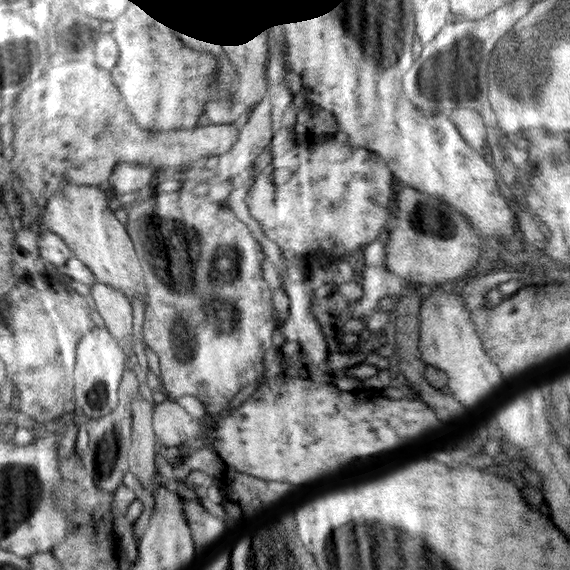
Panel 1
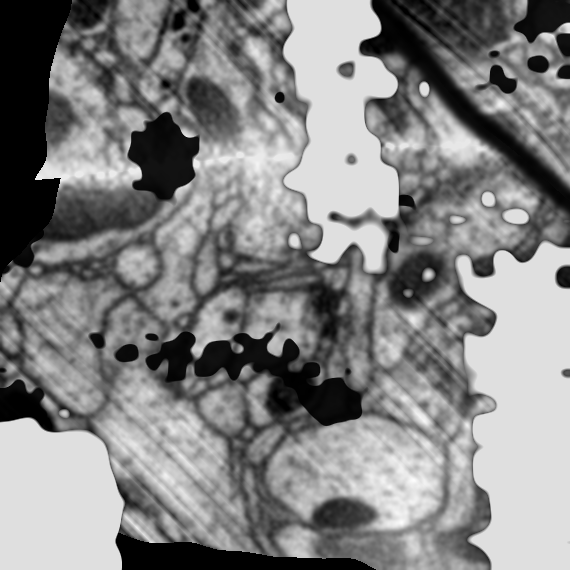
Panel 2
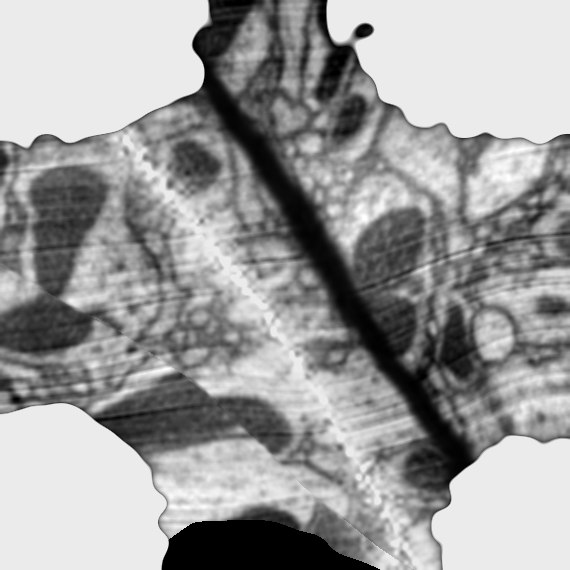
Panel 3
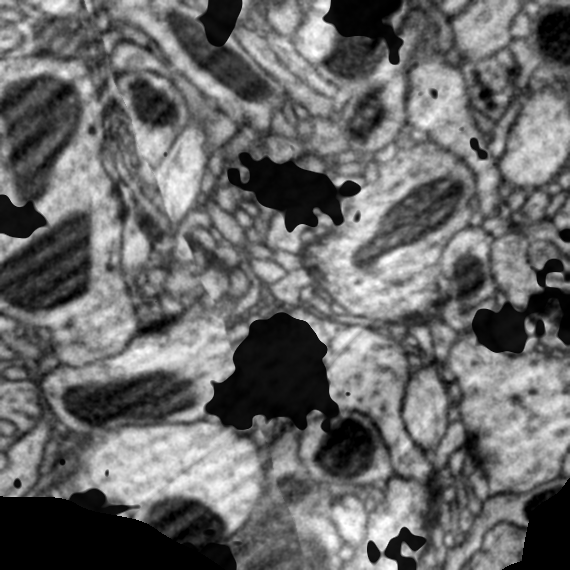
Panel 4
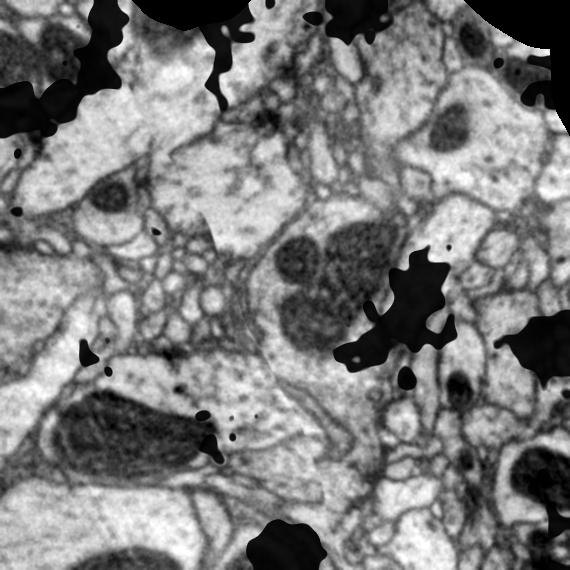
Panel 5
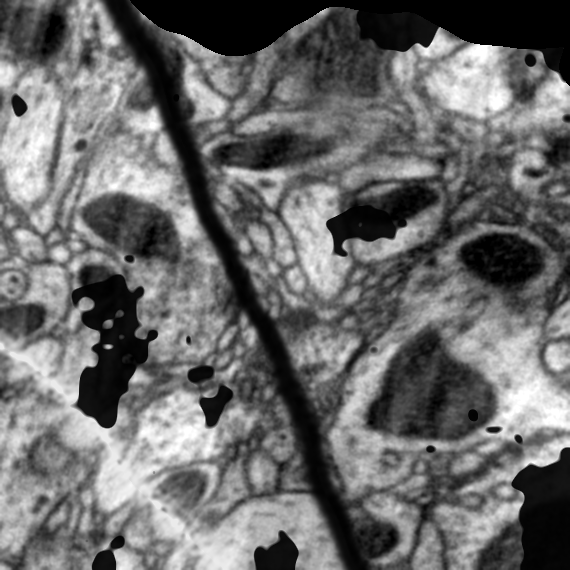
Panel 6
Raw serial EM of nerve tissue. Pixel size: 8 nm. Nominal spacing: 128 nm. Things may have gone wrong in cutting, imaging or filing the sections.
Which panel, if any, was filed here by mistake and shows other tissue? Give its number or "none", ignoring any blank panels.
none

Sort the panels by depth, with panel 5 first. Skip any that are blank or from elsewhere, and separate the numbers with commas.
5, 1, 3, 4, 6, 2

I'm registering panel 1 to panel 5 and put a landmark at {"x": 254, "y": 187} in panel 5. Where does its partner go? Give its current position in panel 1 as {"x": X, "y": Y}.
{"x": 289, "y": 191}

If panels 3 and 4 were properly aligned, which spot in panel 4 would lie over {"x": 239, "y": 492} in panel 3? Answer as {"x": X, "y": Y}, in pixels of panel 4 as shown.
{"x": 169, "y": 475}

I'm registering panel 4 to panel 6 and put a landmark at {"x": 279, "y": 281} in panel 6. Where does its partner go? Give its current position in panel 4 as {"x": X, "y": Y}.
{"x": 217, "y": 204}

